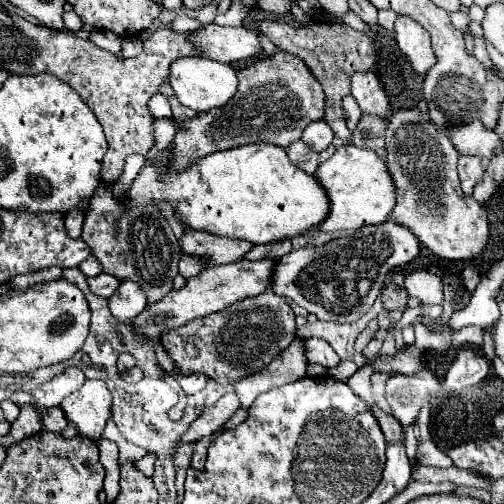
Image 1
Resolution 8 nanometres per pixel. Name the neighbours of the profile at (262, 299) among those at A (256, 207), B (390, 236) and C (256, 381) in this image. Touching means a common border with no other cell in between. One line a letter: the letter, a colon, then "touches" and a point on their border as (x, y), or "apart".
A: apart
B: touches (279, 295)
C: touches (265, 366)

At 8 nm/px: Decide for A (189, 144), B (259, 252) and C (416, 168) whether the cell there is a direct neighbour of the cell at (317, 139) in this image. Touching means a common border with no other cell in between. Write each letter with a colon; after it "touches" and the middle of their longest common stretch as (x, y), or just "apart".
A: touches (309, 124)
B: apart
C: apart

